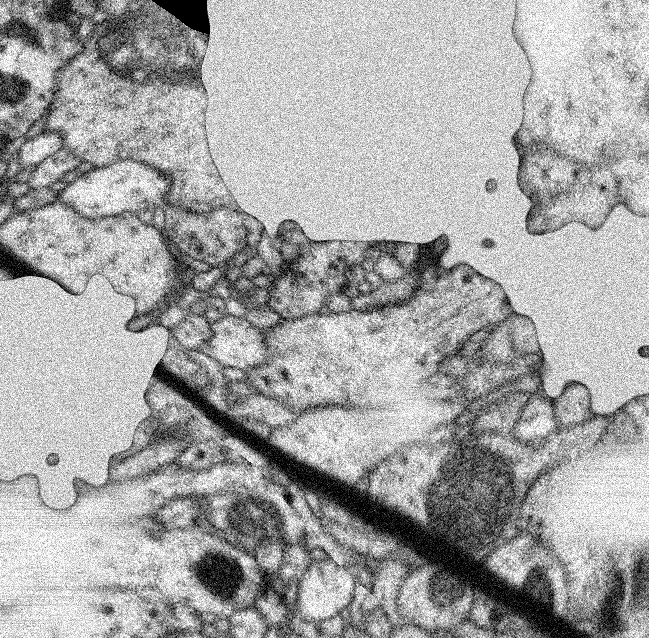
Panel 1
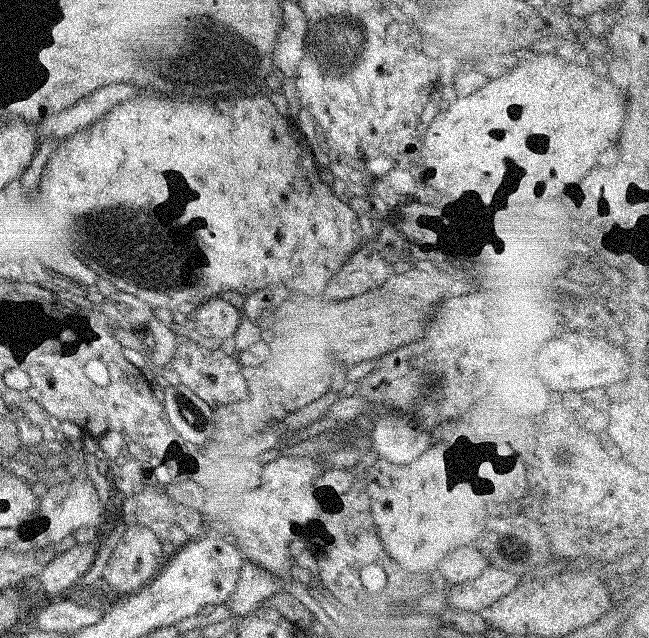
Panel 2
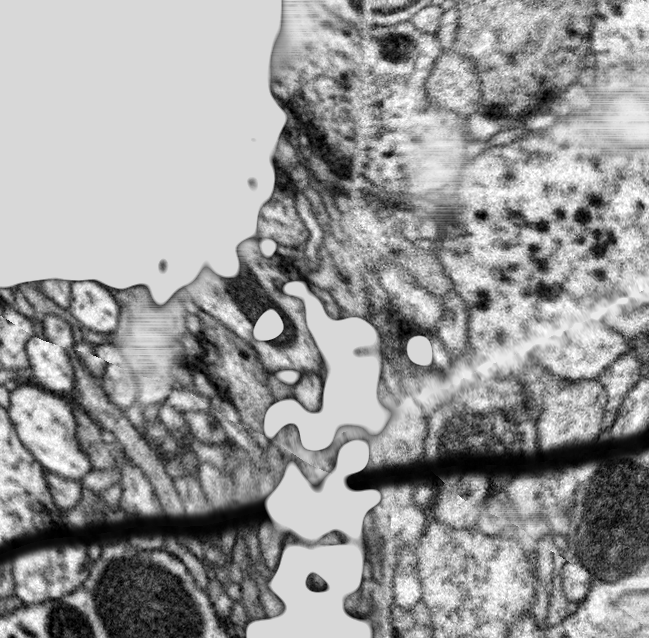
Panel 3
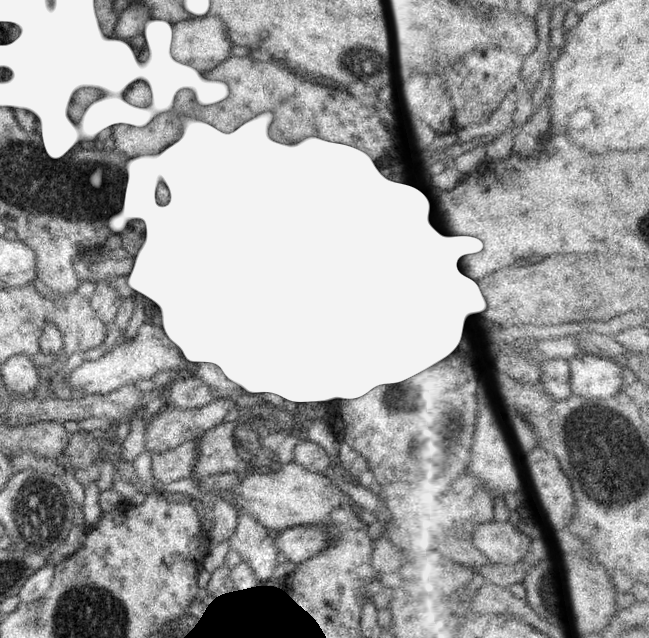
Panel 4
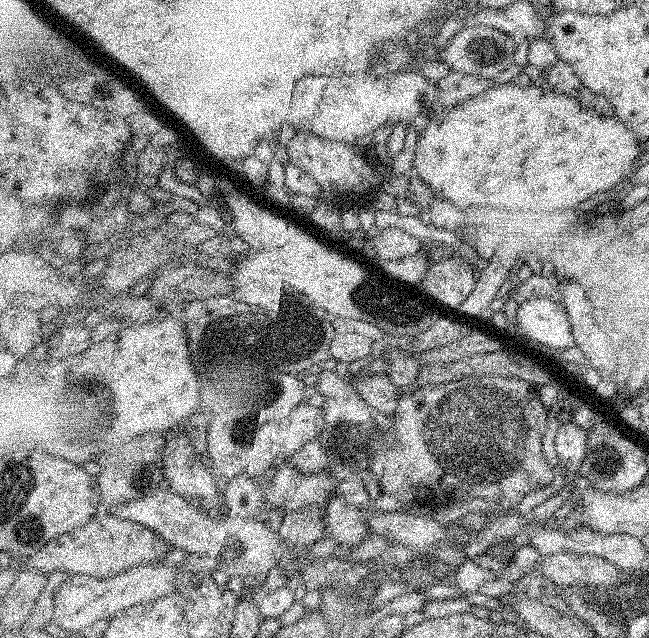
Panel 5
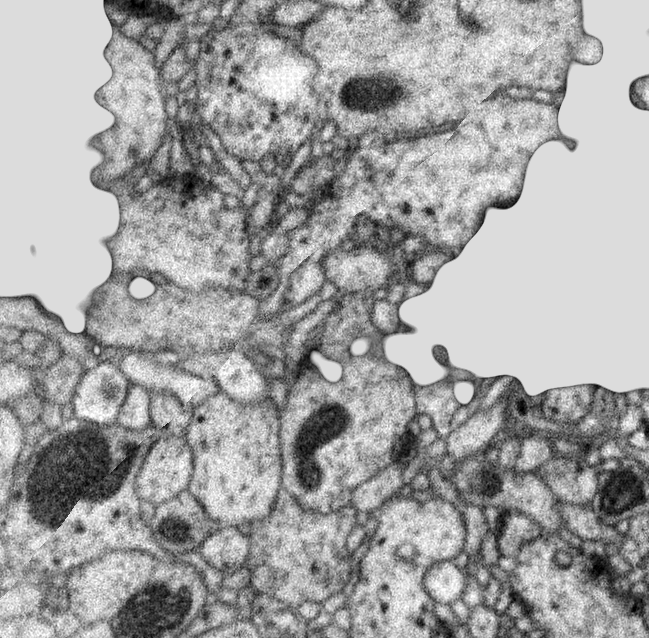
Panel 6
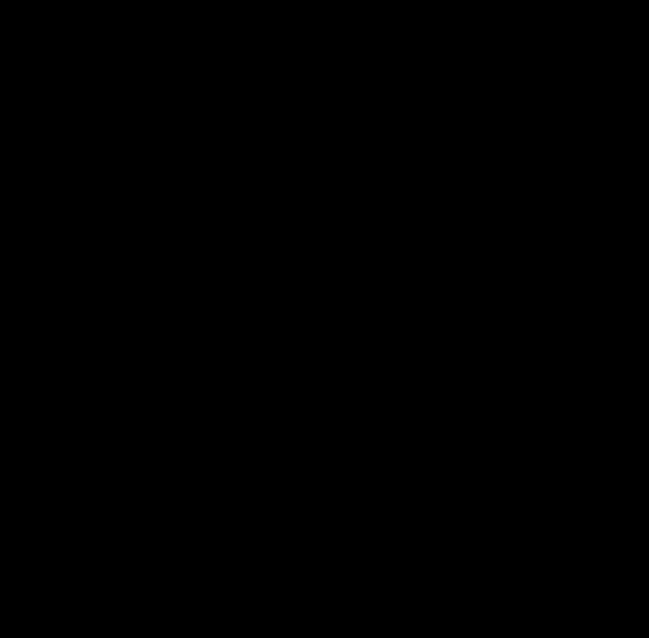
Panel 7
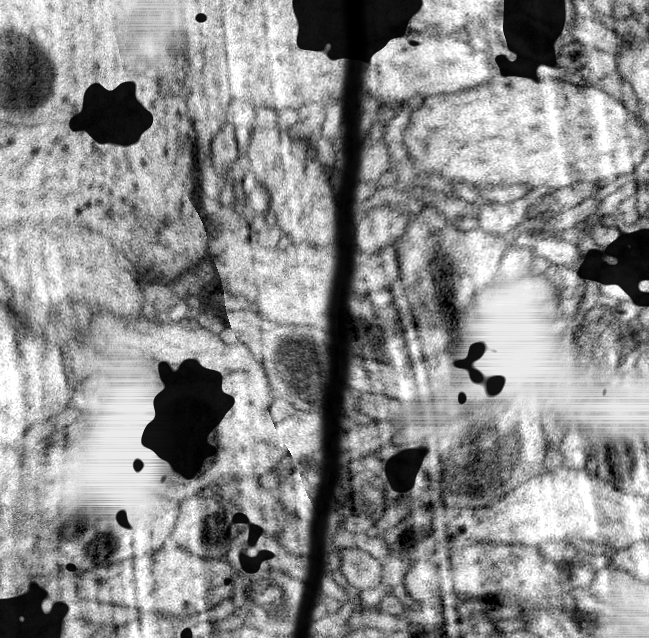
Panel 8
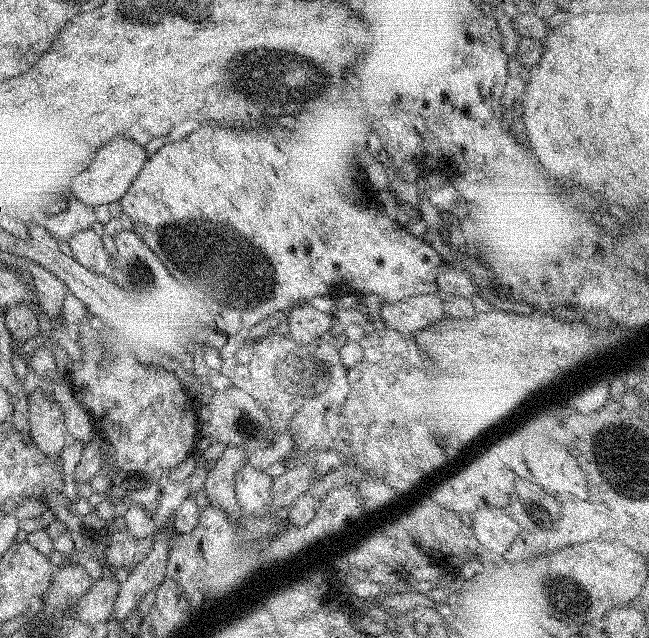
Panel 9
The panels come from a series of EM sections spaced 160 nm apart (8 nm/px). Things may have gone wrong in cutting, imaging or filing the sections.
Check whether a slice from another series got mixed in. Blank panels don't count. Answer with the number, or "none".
3

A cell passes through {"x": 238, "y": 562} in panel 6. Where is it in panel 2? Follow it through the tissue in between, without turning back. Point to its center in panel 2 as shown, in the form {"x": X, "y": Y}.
{"x": 461, "y": 564}

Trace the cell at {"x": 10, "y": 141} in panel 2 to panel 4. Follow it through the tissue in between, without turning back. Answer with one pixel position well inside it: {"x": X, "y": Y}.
{"x": 183, "y": 50}

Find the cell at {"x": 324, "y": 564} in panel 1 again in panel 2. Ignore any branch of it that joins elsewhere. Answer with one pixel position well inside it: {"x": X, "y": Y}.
{"x": 201, "y": 573}

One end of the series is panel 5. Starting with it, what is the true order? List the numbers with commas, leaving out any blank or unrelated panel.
5, 8, 1, 4, 6, 9, 2

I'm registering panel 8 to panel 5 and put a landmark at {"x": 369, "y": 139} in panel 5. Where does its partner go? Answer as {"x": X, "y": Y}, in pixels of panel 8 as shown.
{"x": 371, "y": 106}

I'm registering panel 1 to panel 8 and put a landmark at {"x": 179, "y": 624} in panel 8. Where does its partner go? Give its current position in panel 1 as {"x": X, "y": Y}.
{"x": 510, "y": 634}

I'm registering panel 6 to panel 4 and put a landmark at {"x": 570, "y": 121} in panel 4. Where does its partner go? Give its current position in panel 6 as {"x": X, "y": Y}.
{"x": 128, "y": 140}

